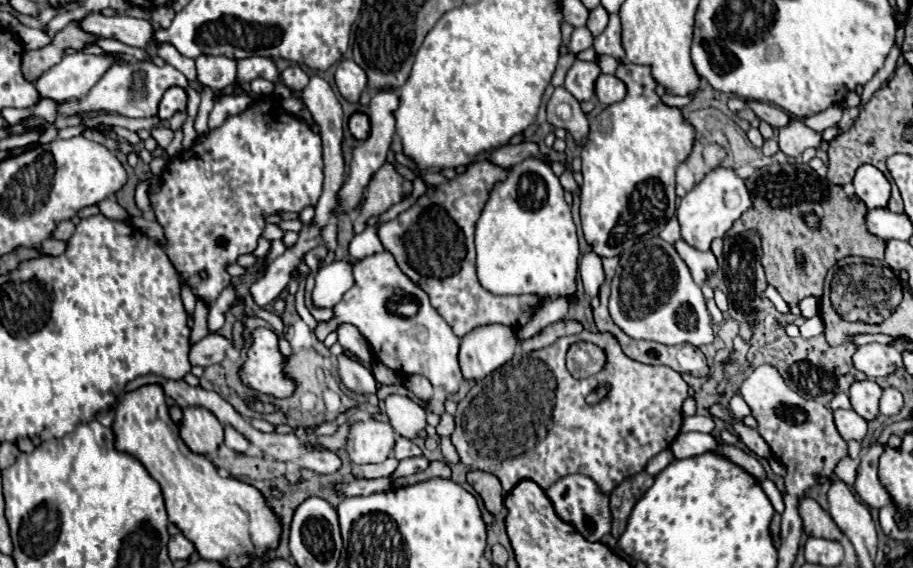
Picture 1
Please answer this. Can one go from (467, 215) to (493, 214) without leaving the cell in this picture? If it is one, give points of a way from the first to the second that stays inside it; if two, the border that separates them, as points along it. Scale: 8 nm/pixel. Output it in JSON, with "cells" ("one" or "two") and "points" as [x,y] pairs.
{"cells":"two","points":[[507,177],[505,181],[496,183],[476,223],[476,255]]}

